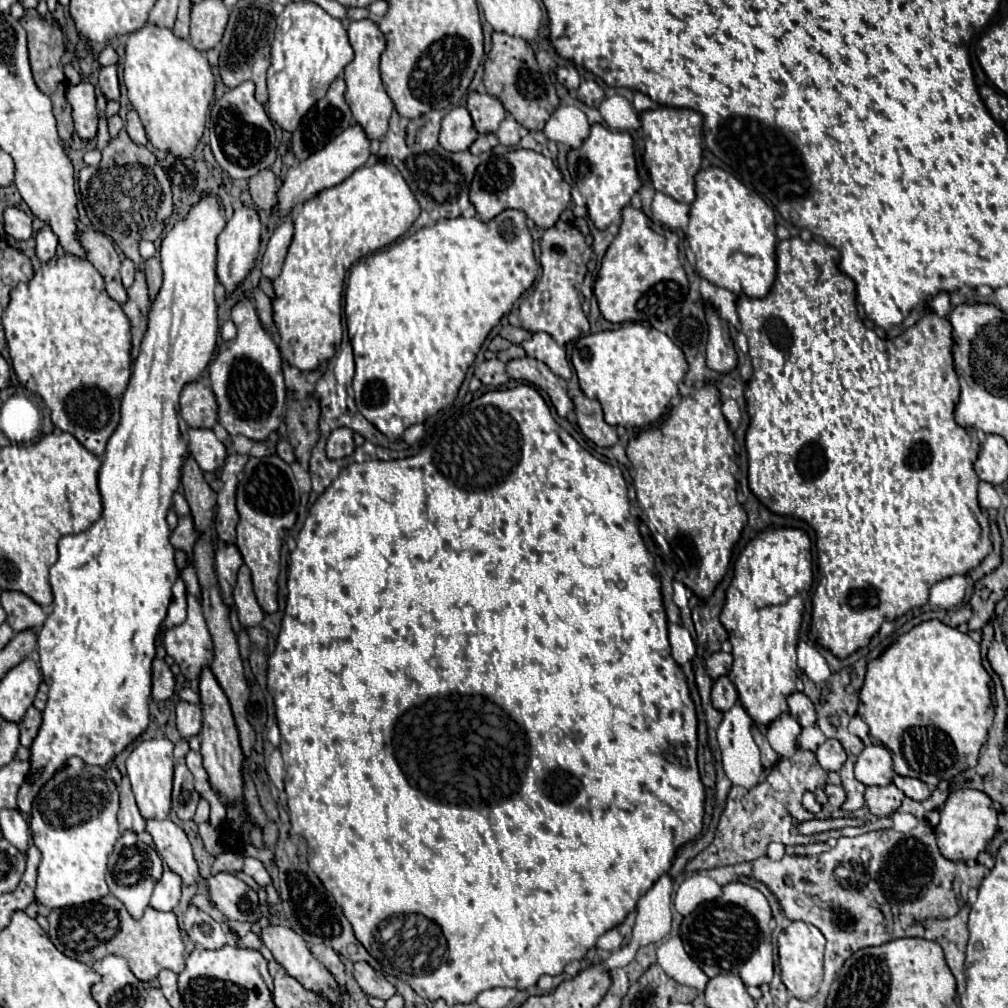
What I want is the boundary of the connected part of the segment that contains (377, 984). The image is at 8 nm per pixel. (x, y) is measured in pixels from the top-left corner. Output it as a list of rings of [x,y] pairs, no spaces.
[[[356,962],[354,964],[354,978],[356,982],[360,984],[360,988],[366,992],[366,994],[372,994],[372,996],[378,996],[382,1000],[388,1000],[390,996],[396,994],[396,988],[384,978],[382,972],[376,972],[370,964],[366,962]]]

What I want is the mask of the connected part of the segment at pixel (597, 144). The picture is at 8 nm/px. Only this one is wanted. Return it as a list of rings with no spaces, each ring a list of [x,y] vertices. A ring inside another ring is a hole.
[[[594,124],[584,144],[568,152],[568,172],[576,180],[580,194],[586,198],[588,216],[598,230],[606,230],[610,224],[620,224],[622,208],[630,204],[630,198],[640,188],[630,134],[608,130],[602,124]]]

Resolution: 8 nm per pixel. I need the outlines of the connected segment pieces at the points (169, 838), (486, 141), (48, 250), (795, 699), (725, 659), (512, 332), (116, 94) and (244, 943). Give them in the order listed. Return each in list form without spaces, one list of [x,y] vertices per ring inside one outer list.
[[[170,818],[146,822],[146,830],[156,842],[156,850],[172,872],[176,872],[184,886],[206,886],[204,878],[198,872],[198,864],[190,846],[186,832],[172,822]]]
[[[482,134],[474,140],[474,144],[470,146],[470,152],[480,154],[480,152],[486,152],[486,150],[492,150],[496,144],[498,144],[496,134]]]
[[[44,226],[38,234],[36,234],[36,254],[40,258],[40,262],[52,262],[56,258],[56,248],[58,248],[58,238],[52,234],[52,230],[48,226]]]
[[[792,692],[788,696],[788,708],[790,708],[790,714],[800,722],[802,728],[814,726],[814,722],[816,722],[814,704],[804,692]]]
[[[716,652],[706,662],[706,670],[712,680],[726,676],[730,672],[730,668],[732,668],[732,654],[726,654],[726,652]]]
[[[508,324],[508,326],[504,326],[500,330],[500,336],[506,338],[506,340],[510,340],[510,342],[514,342],[514,344],[520,344],[520,342],[528,340],[532,334],[528,330],[524,330],[524,328],[516,328],[516,326],[510,326]]]
[[[104,66],[100,70],[100,90],[110,98],[118,100],[120,98],[120,86],[118,86],[118,66]]]
[[[248,932],[246,936],[238,936],[238,948],[262,948],[262,940],[258,934]]]

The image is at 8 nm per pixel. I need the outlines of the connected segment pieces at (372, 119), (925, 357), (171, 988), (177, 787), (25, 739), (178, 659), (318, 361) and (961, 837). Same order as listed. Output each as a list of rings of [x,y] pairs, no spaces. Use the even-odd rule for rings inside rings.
[[[354,20],[348,26],[348,38],[354,50],[354,60],[344,68],[344,80],[346,80],[346,102],[352,110],[352,116],[356,124],[364,130],[368,140],[382,140],[388,132],[388,120],[394,110],[392,100],[388,98],[382,80],[380,80],[380,54],[384,52],[384,34],[380,34],[380,28],[372,20]]]
[[[798,236],[782,240],[776,248],[776,266],[776,280],[768,296],[758,300],[748,296],[738,298],[742,334],[748,338],[754,368],[752,378],[748,380],[744,390],[746,408],[750,414],[750,426],[746,432],[748,482],[752,492],[762,500],[762,504],[768,506],[768,510],[806,520],[816,530],[820,582],[812,596],[812,630],[816,632],[820,646],[828,648],[838,658],[846,658],[854,650],[866,646],[886,618],[898,618],[910,608],[924,606],[928,602],[928,590],[934,582],[950,578],[954,574],[966,574],[992,552],[988,516],[982,514],[982,508],[978,504],[980,478],[974,472],[974,460],[980,450],[980,440],[972,428],[956,424],[952,414],[958,402],[960,388],[952,360],[952,326],[946,318],[940,318],[930,308],[924,308],[914,326],[906,328],[892,340],[882,340],[858,318],[856,284],[838,270],[838,258],[832,246],[820,244],[818,240],[804,242]]]
[[[160,970],[160,974],[158,974],[158,982],[160,982],[160,990],[164,992],[166,998],[170,998],[172,994],[178,992],[178,988],[176,988],[176,980],[178,980],[178,976],[176,976],[174,972],[170,972],[170,970]]]
[[[178,762],[174,768],[174,790],[172,790],[172,810],[176,810],[180,820],[190,820],[194,816],[200,794],[194,788],[194,776],[186,762]]]
[[[30,706],[30,708],[26,710],[26,716],[24,716],[22,722],[20,722],[20,742],[22,742],[22,746],[30,748],[32,740],[34,740],[36,734],[38,734],[40,722],[42,722],[42,712],[36,710],[34,706]]]
[[[188,596],[188,618],[184,624],[166,630],[164,646],[186,680],[196,680],[202,668],[212,664],[212,638],[196,598]]]
[[[384,162],[374,166],[358,168],[340,182],[338,186],[322,190],[314,200],[304,202],[302,210],[294,216],[294,238],[288,248],[288,256],[280,276],[272,282],[274,288],[274,326],[280,334],[280,354],[290,366],[302,372],[320,368],[330,360],[342,340],[342,290],[348,268],[366,254],[372,254],[394,240],[398,240],[418,218],[420,208],[416,206],[414,194],[408,190],[402,174]]]
[[[980,790],[950,792],[946,804],[940,810],[940,824],[936,826],[938,848],[944,854],[944,858],[970,860],[970,858],[976,858],[982,850],[986,850],[986,844],[998,832],[996,814],[998,812],[996,812],[996,808],[986,792],[980,792]]]

